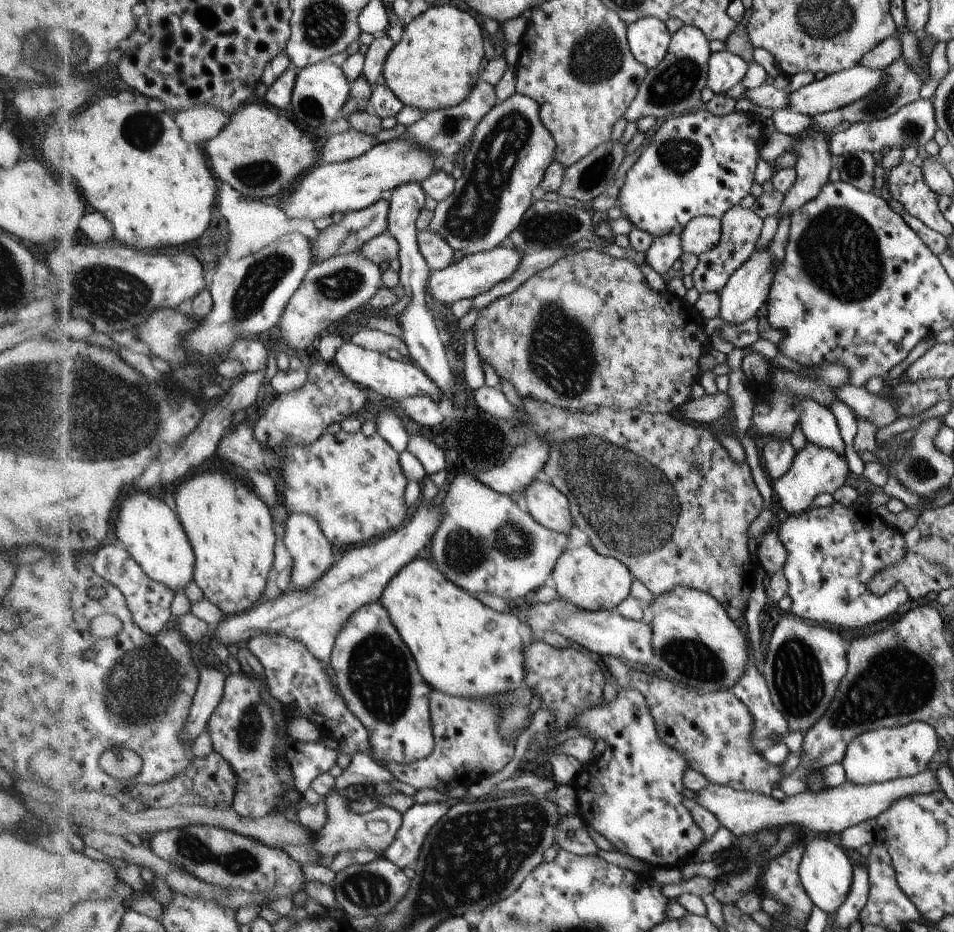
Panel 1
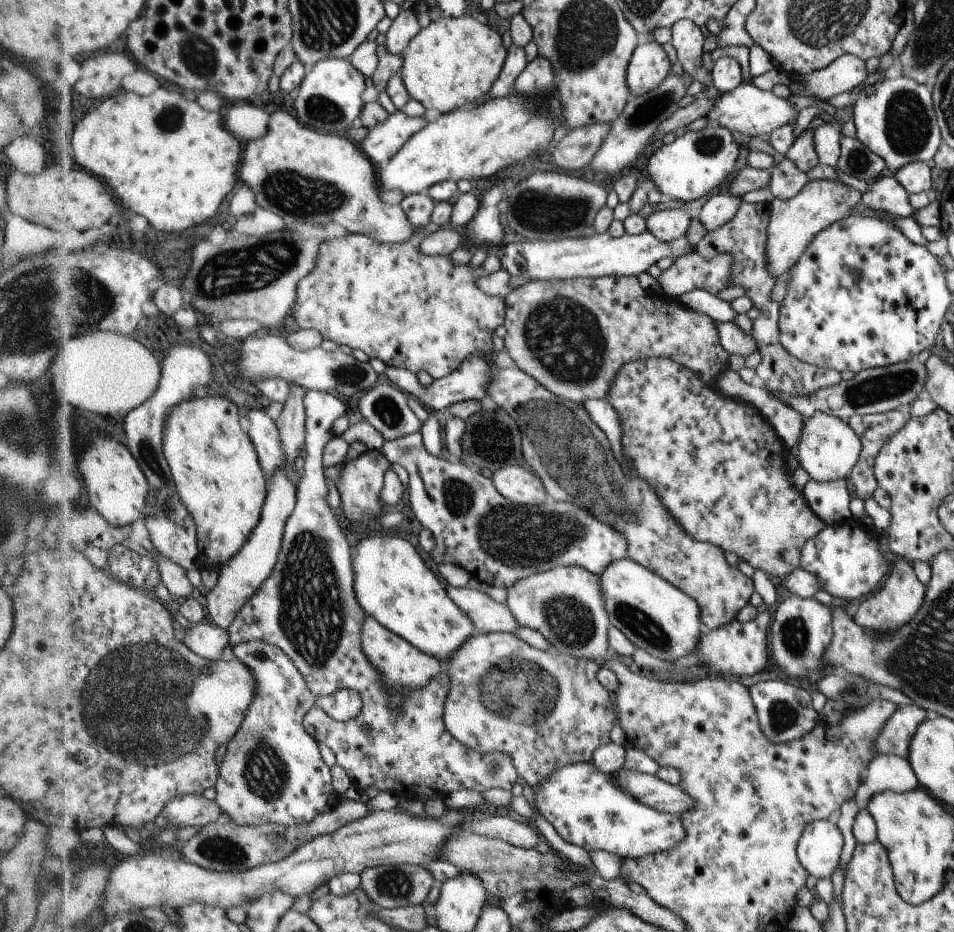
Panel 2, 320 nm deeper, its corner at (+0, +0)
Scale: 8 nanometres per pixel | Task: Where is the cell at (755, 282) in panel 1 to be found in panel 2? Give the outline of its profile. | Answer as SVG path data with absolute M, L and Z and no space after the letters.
M809 180L800 192L790 200L774 198L771 204L771 217L767 228L767 265L769 271L778 278L789 268L792 268L811 246L816 236L842 221L844 217L852 216L852 208L862 201L860 191L835 180Z

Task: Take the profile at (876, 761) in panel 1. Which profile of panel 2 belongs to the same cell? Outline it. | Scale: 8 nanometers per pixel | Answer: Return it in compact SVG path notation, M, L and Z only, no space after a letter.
M901 704L888 720L887 726L879 735L875 754L898 755L907 758L910 740L920 723L928 717L928 712L915 704Z

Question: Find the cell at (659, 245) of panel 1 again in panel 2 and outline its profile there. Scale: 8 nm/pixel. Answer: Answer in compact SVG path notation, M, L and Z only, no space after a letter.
M665 209L647 217L647 230L661 241L670 242L686 235L691 219L683 209Z

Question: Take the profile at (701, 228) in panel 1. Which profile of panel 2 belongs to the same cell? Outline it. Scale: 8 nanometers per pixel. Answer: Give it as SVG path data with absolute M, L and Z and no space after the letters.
M732 193L720 194L712 196L702 209L699 216L700 222L706 227L707 232L713 231L715 228L730 222L742 202L741 197L737 197Z

